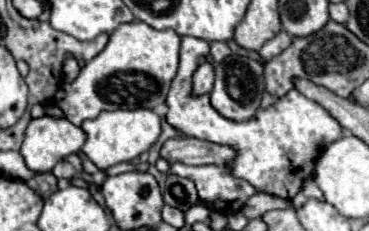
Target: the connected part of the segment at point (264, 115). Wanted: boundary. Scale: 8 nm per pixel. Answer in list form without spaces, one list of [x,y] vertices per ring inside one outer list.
[[[182,36],[180,68],[172,80],[166,98],[168,122],[186,136],[230,146],[236,152],[236,156],[226,164],[232,176],[250,182],[256,188],[256,192],[266,192],[284,200],[292,200],[300,192],[304,180],[312,178],[320,150],[342,138],[342,126],[322,106],[308,100],[304,94],[298,94],[298,90],[290,90],[268,108],[258,108],[256,114],[244,122],[224,118],[210,104],[208,94],[204,96],[190,94],[192,74],[206,60],[208,50],[210,44],[206,40]]]

